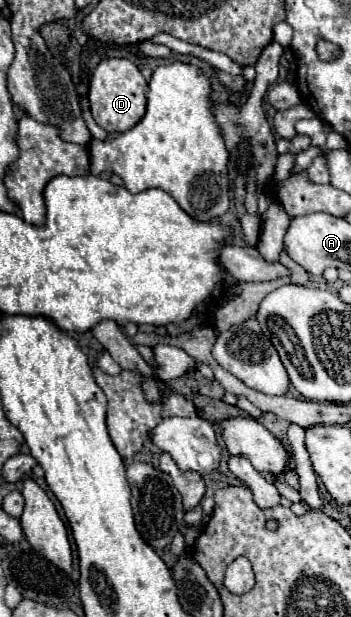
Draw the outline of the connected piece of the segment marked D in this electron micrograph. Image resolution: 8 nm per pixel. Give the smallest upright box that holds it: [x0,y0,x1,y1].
[90,59,148,133]

